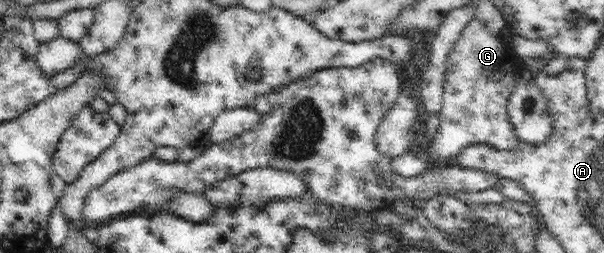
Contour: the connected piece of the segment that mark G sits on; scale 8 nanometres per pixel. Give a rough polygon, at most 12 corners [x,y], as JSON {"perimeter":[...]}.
{"perimeter":[[475,18],[445,60],[434,160],[516,150],[524,62]]}

